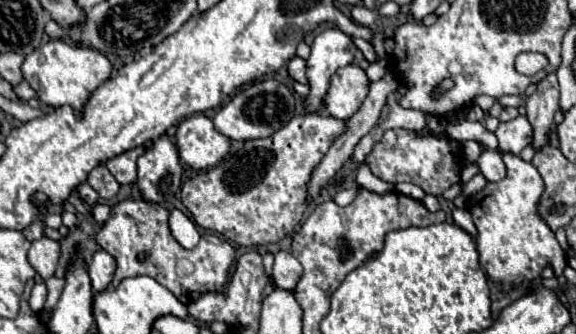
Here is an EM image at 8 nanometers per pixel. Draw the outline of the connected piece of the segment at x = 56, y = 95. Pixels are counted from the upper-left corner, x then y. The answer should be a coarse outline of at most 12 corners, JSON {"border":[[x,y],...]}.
{"border":[[50,39],[26,57],[40,101],[76,113],[110,77],[100,51]]}

